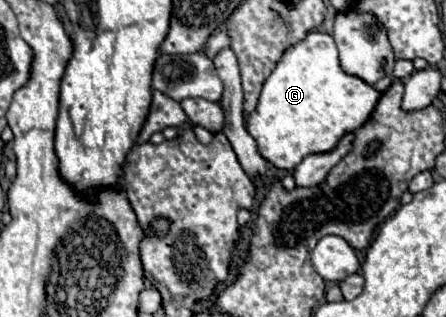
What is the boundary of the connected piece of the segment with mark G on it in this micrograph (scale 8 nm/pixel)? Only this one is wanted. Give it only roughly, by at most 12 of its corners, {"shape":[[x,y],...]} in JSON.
{"shape":[[311,31],[265,79],[247,131],[293,171],[371,117],[381,93]]}

